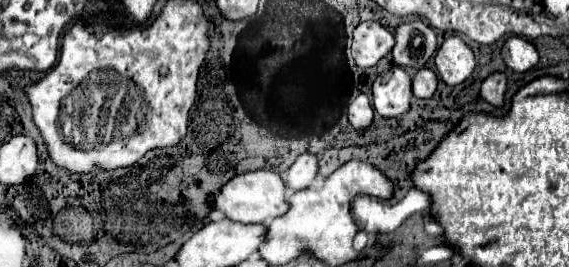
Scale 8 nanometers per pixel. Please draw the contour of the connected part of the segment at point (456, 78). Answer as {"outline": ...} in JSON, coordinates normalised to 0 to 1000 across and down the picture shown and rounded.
{"outline":[[[786,135],[764,202],[764,240],[775,300],[789,322],[803,322],[831,277],[835,210],[807,135]]]}

